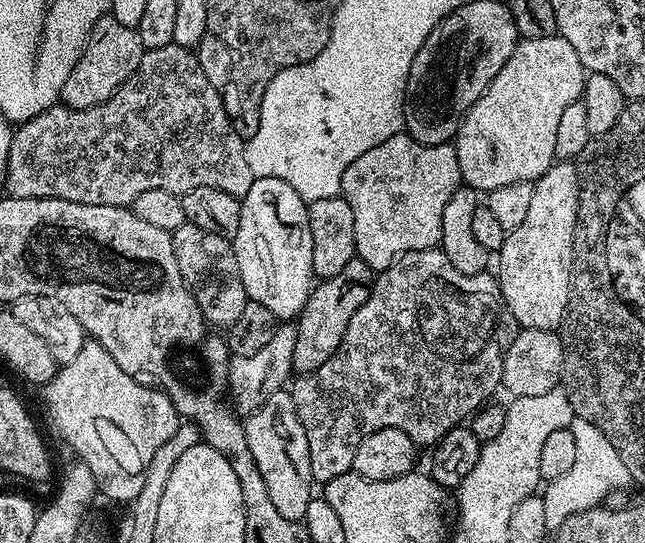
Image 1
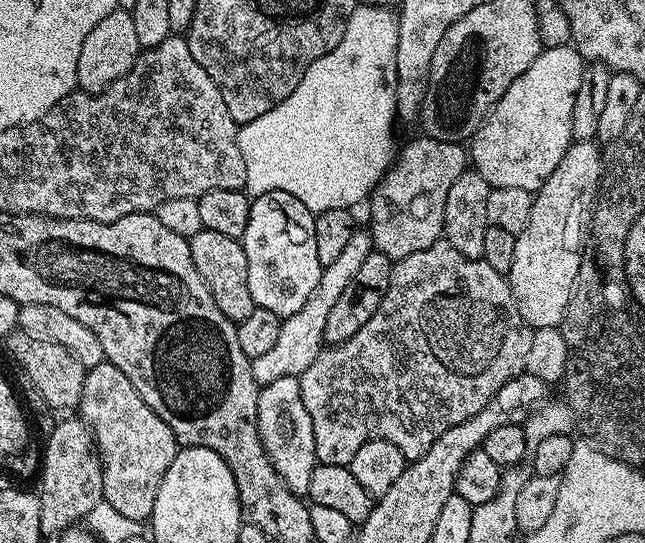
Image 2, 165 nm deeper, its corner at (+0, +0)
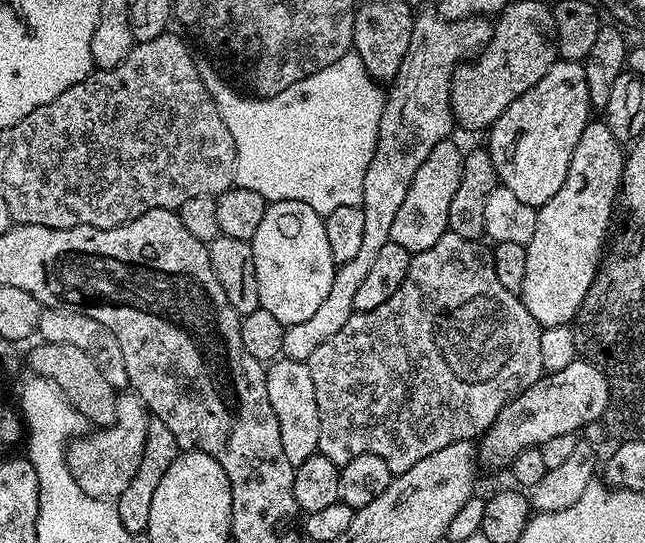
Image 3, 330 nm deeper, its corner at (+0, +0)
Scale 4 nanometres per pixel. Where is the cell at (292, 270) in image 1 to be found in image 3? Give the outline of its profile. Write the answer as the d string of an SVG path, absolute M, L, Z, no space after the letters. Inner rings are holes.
M277 200L269 203L266 214L262 214L262 222L251 240L254 250L254 274L258 274L258 298L260 307L270 310L278 322L285 326L306 322L322 306L326 294L330 294L330 286L334 286L334 274L337 265L334 254L330 254L330 242L326 239L324 217L318 215L306 202L297 200Z

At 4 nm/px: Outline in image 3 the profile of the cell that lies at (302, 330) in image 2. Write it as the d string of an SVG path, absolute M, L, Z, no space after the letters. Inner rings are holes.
M436 16L415 17L410 47L406 50L406 58L402 58L402 66L398 66L398 74L391 80L386 92L382 122L378 122L378 138L374 146L374 154L370 158L370 166L366 166L364 179L363 209L366 214L362 243L357 256L350 262L339 265L334 274L334 286L330 286L330 294L322 301L322 306L306 322L289 324L285 327L282 338L282 353L289 360L307 361L326 338L338 334L342 326L356 311L354 294L360 283L366 278L370 266L378 258L382 246L392 239L390 226L394 226L394 217L398 214L402 201L406 199L406 190L410 190L410 182L414 174L418 174L418 166L426 162L426 154L438 146L438 142L449 139L453 135L452 119L452 75L457 67L471 61L481 50L487 48L492 37L493 21L488 18L467 18L468 20L439 20Z

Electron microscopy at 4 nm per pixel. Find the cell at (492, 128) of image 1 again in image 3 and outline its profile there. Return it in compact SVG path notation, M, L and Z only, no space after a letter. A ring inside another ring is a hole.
M557 59L550 70L526 94L522 94L502 115L487 129L486 147L492 165L496 171L496 179L506 190L511 190L526 206L537 210L550 202L558 190L562 190L562 182L566 182L566 170L570 166L570 158L574 154L574 146L578 146L578 138L582 138L582 130L586 130L590 119L588 87L586 86L586 70L578 60Z

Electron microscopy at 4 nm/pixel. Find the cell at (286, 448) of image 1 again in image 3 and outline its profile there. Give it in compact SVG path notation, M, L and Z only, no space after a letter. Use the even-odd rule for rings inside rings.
M277 358L266 368L266 394L270 394L270 406L274 406L274 414L278 418L278 434L282 434L282 450L286 450L286 458L290 458L293 466L306 462L306 458L318 452L318 401L314 398L314 378L310 378L307 363L302 360Z

